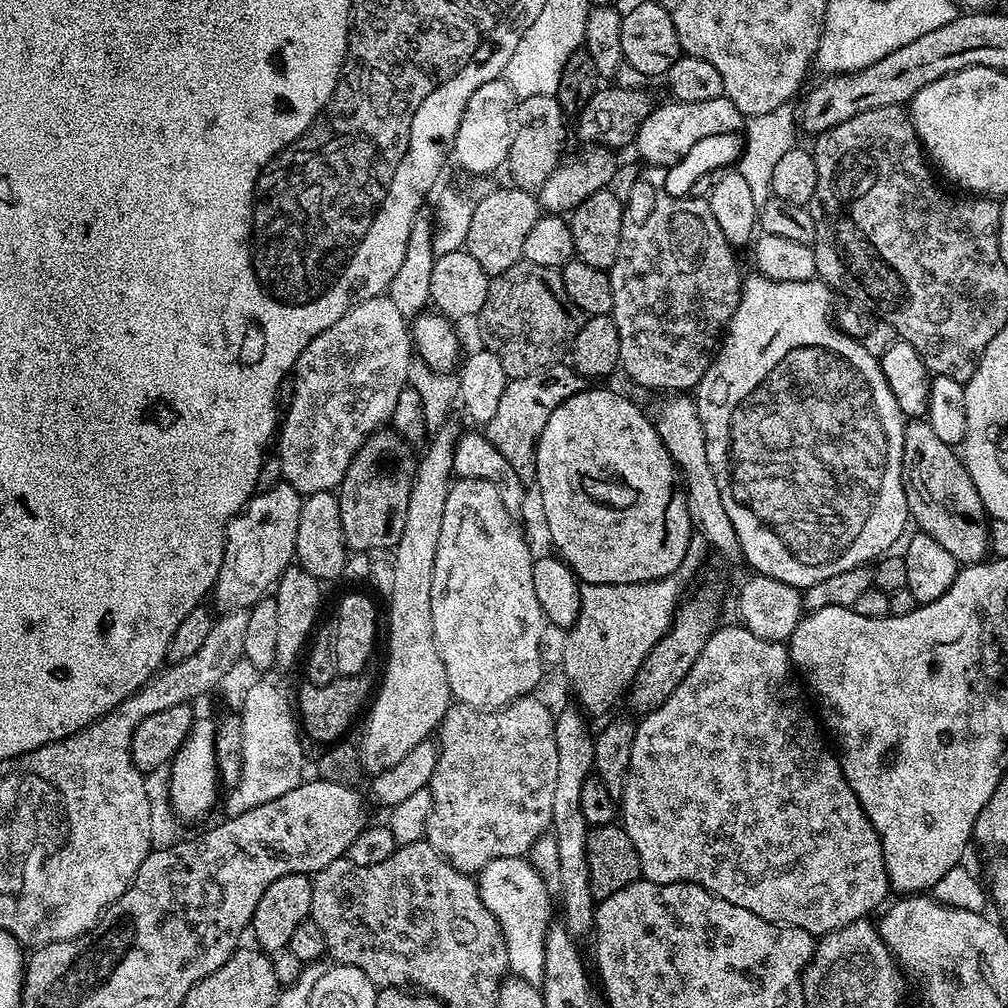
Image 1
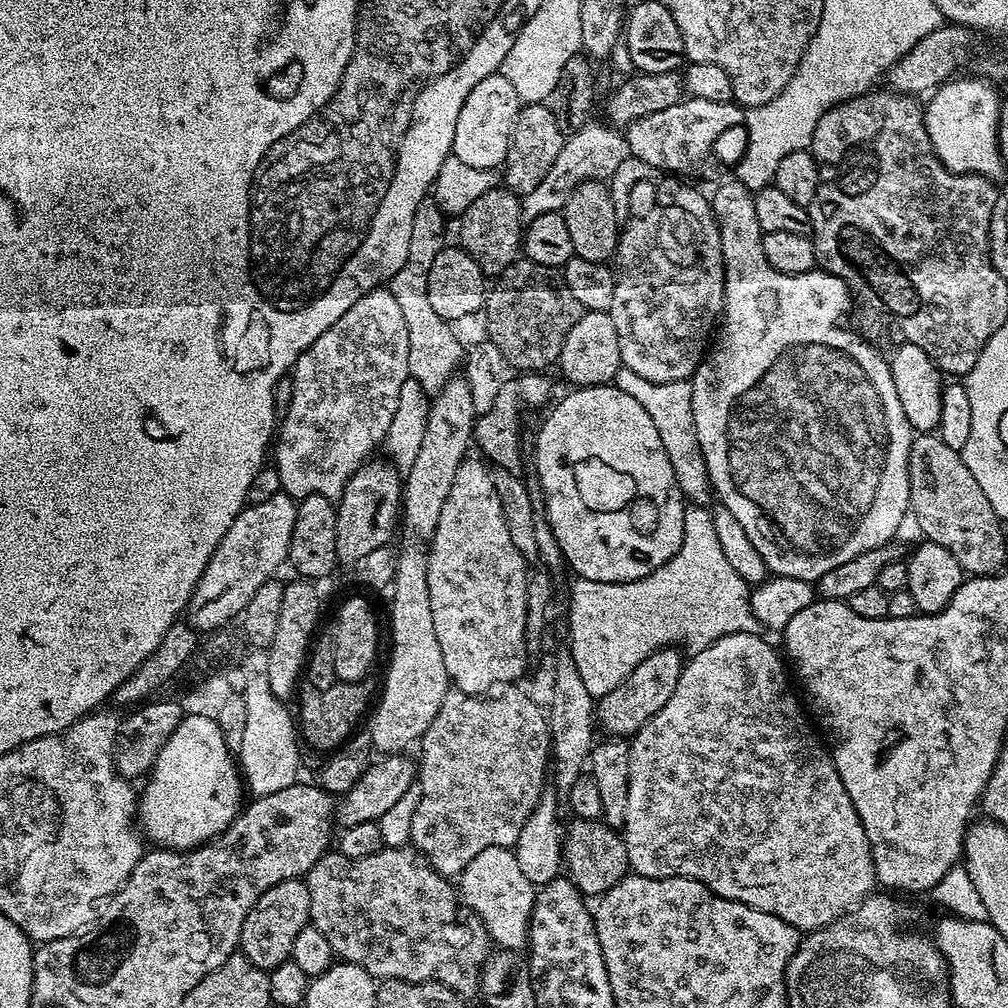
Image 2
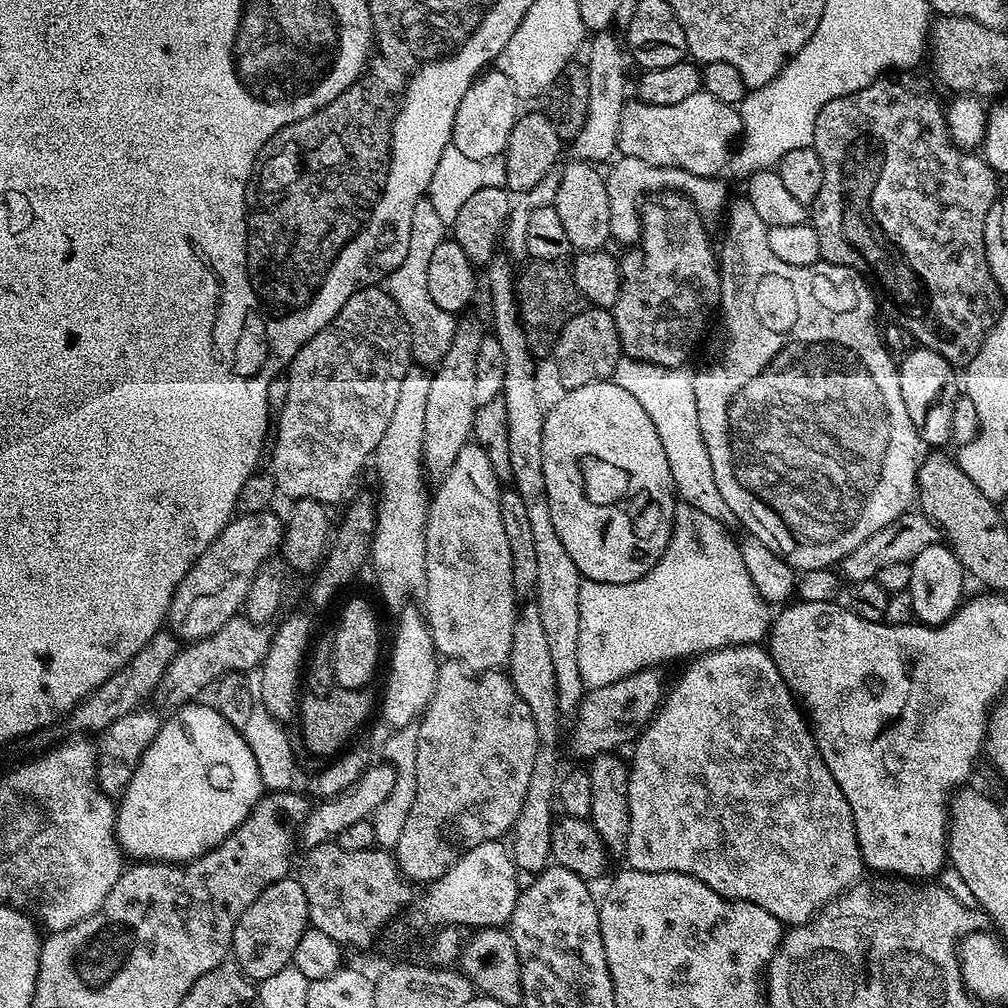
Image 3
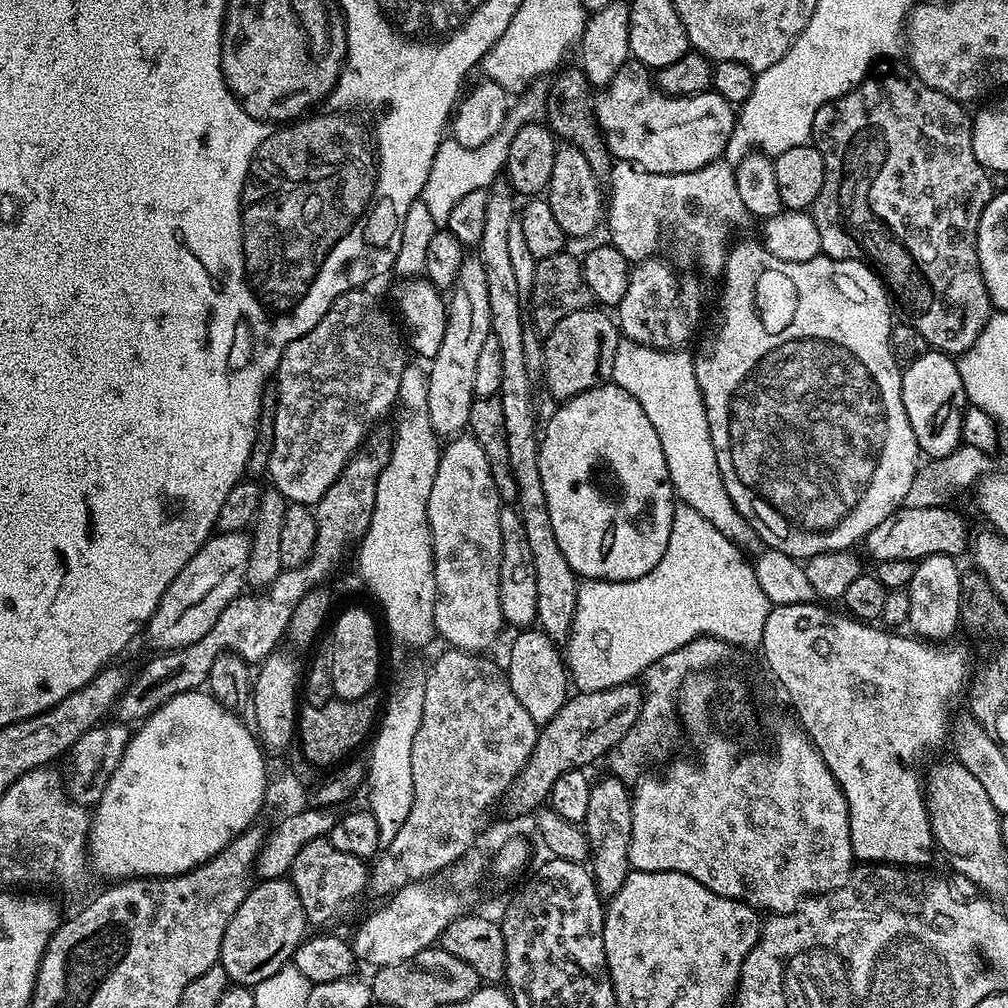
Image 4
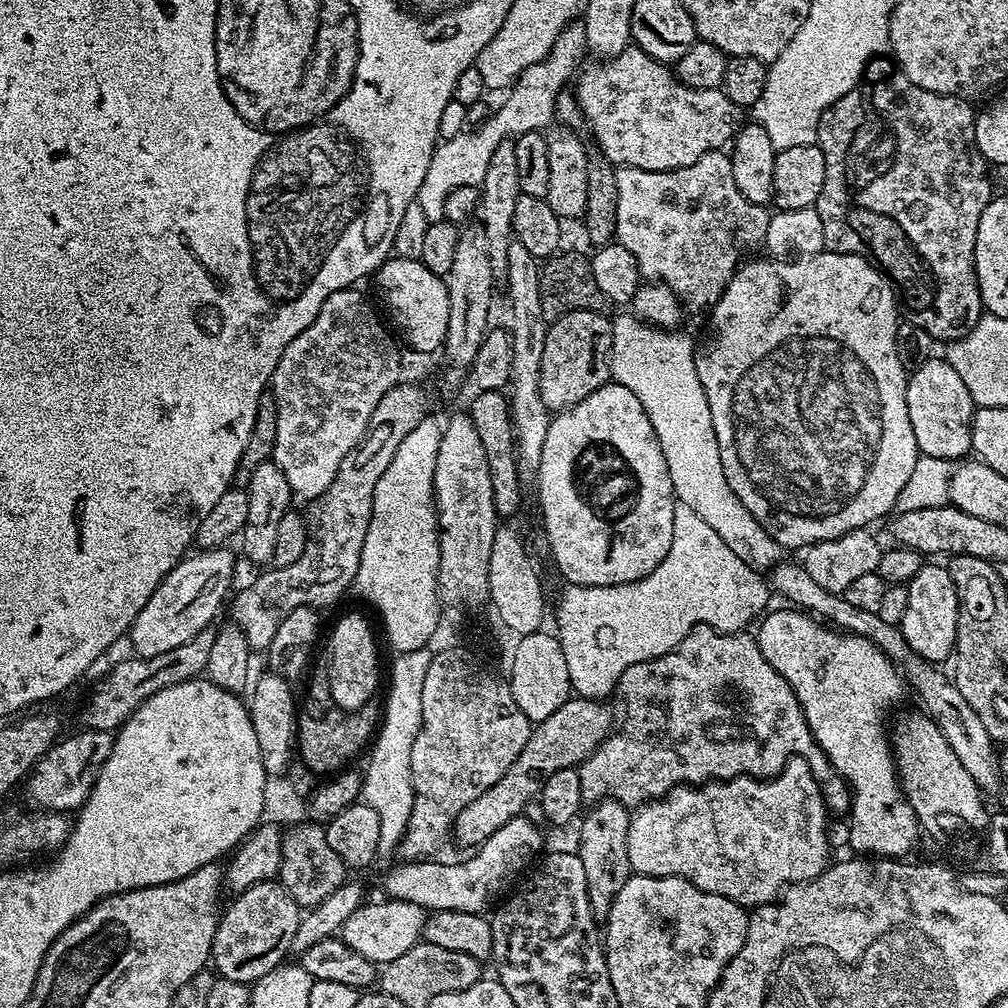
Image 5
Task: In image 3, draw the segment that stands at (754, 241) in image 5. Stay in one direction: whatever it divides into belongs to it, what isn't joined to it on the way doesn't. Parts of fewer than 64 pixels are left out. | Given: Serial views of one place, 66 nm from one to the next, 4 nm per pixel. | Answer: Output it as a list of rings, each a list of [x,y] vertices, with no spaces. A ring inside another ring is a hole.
[[[620,156],[619,159],[611,165],[612,169],[607,169],[606,179],[608,182],[608,197],[610,198],[610,230],[612,231],[612,240],[615,243],[624,244],[623,246],[635,245],[640,238],[640,214],[642,211],[642,201],[645,199],[644,192],[656,192],[652,194],[672,193],[687,196],[689,202],[696,207],[697,212],[705,218],[711,218],[725,211],[729,203],[728,188],[723,184],[723,179],[715,176],[695,176],[686,170],[677,168],[659,168],[653,164],[642,162],[642,158],[630,158],[629,156]]]

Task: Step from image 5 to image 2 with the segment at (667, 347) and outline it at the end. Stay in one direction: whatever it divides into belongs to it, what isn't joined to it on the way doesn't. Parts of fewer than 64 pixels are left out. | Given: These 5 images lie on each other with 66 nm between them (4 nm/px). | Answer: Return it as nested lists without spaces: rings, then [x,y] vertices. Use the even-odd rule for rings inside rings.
[[[621,367],[614,384],[626,394],[630,394],[630,398],[635,398],[641,404],[642,410],[650,414],[654,427],[658,429],[658,438],[662,438],[662,446],[666,446],[666,454],[670,454],[670,466],[674,466],[674,474],[678,478],[678,486],[682,490],[685,501],[707,505],[708,499],[713,499],[714,493],[692,421],[691,383],[686,380],[652,382],[640,378],[638,374],[634,374],[634,370]]]

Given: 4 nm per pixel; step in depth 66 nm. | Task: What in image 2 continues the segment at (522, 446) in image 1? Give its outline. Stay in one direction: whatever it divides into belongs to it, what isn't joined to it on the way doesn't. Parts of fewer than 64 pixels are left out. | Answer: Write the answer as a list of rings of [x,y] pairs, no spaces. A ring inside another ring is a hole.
[[[530,372],[527,374],[513,375],[506,382],[506,386],[502,386],[502,391],[494,398],[494,402],[490,405],[490,410],[479,413],[476,417],[476,430],[474,433],[474,444],[478,449],[479,455],[491,465],[502,470],[510,470],[511,472],[519,473],[520,469],[520,411],[523,410],[524,404],[529,404],[530,407],[536,408],[539,404],[544,404],[548,400],[548,395],[552,392],[552,384],[547,380],[547,375]]]

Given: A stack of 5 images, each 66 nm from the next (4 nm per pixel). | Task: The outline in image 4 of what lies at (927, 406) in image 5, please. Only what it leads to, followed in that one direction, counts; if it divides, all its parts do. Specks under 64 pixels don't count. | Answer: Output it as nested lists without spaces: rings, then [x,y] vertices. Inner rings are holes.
[[[927,350],[903,369],[900,381],[902,406],[906,406],[906,418],[910,418],[910,430],[914,430],[921,453],[932,460],[941,460],[961,447],[966,393],[959,363],[945,352]]]

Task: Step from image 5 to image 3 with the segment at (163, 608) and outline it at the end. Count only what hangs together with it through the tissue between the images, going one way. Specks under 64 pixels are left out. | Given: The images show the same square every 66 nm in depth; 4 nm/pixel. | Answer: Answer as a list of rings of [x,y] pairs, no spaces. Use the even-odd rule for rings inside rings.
[[[273,512],[237,515],[190,566],[186,578],[182,578],[174,590],[166,621],[177,640],[195,642],[213,636],[243,609],[246,590],[250,590],[258,566],[279,549],[280,541],[284,539],[281,517],[276,517]]]

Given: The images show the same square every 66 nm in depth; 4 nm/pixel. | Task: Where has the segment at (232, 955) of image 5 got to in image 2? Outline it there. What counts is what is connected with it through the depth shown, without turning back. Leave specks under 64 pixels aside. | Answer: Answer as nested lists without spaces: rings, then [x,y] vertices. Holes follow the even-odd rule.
[[[303,879],[283,880],[278,886],[270,886],[258,902],[246,914],[246,922],[242,922],[239,951],[244,953],[254,966],[271,970],[290,959],[294,950],[294,938],[298,938],[298,930],[309,924],[310,894],[308,885]]]

